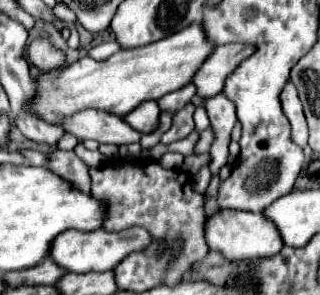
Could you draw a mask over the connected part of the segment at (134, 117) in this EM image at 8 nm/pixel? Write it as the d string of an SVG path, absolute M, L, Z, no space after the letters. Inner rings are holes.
M145 101L139 107L135 107L129 115L125 115L125 121L141 133L153 133L159 125L159 105L157 101Z

